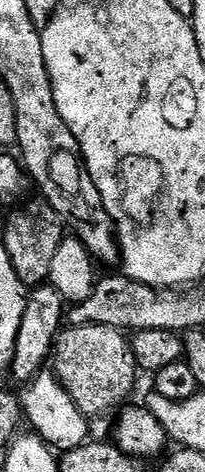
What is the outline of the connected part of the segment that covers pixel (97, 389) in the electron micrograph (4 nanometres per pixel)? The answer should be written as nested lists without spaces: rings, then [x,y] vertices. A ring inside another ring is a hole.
[[[105,325],[64,328],[56,339],[53,371],[75,405],[89,419],[95,419],[119,404],[122,406],[139,377],[138,363],[128,336]]]

